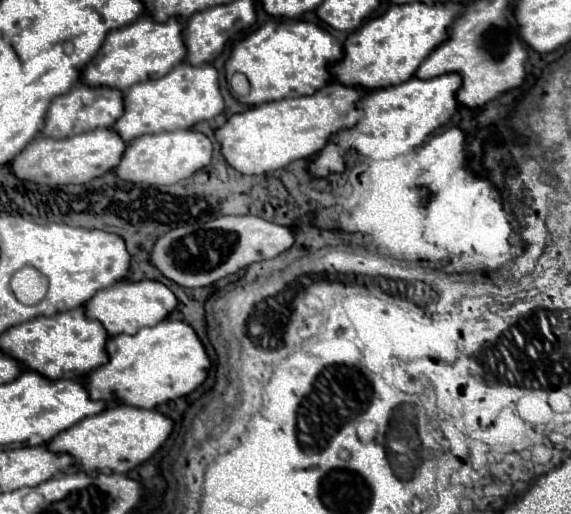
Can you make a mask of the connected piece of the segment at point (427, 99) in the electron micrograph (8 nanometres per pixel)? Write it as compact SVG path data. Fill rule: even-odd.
M444 74L432 80L410 78L408 82L392 88L368 92L360 102L362 108L360 124L352 128L342 128L340 132L336 132L336 136L330 136L328 144L308 164L308 172L316 178L326 178L334 172L344 172L346 170L344 156L350 150L370 160L392 160L396 156L412 152L426 140L428 134L432 134L436 128L440 128L450 120L450 116L458 106L456 92L460 84L462 84L460 74Z

